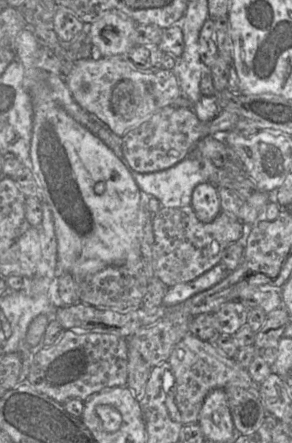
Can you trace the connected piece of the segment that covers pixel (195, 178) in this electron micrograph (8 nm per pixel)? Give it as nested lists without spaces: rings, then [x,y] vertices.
[[[188,155],[168,169],[132,174],[142,193],[154,196],[163,207],[178,208],[191,206],[194,188],[208,182],[217,169],[206,157]]]

